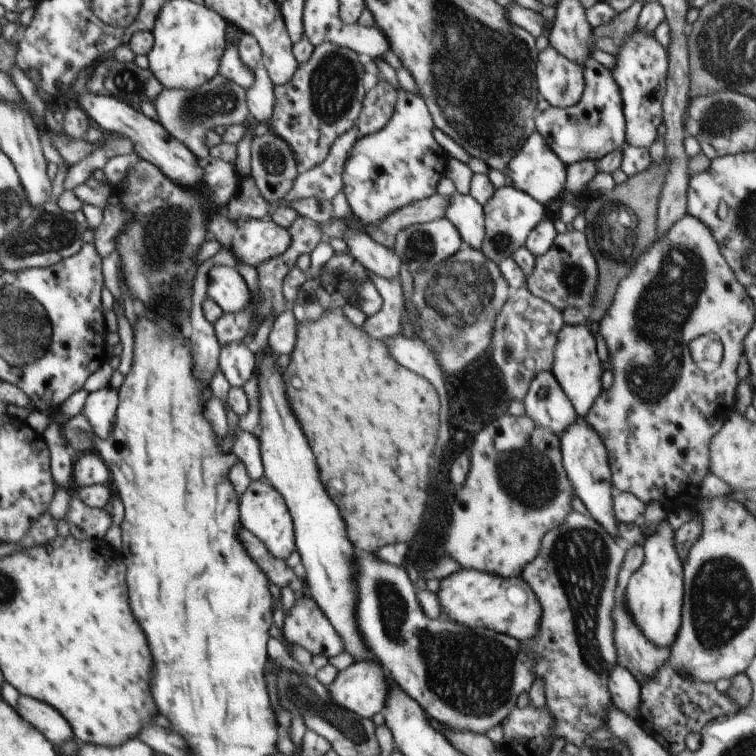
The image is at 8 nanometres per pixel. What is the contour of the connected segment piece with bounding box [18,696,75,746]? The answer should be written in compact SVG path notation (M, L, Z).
M20 696L18 712L22 712L22 718L30 720L30 724L34 724L34 728L53 745L61 746L64 742L75 738L64 716L40 700L34 700L30 696Z

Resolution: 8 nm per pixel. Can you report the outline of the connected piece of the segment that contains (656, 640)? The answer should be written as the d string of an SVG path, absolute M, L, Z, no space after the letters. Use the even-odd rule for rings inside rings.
M665 519L658 524L656 532L645 536L642 567L630 576L624 600L642 634L660 648L671 648L681 624L683 604L683 561L674 544L674 528Z

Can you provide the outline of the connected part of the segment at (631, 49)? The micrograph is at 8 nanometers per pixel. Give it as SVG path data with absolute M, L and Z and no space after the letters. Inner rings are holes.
M639 28L628 40L618 45L619 49L614 55L615 64L610 72L622 98L622 112L626 118L626 144L649 149L657 140L658 127L663 123L662 100L666 94L668 55L654 35L648 36Z

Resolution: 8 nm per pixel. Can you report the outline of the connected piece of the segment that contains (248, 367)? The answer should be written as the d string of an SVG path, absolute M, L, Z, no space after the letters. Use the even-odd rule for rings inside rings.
M243 342L221 346L218 368L231 387L244 386L255 371L253 347Z

